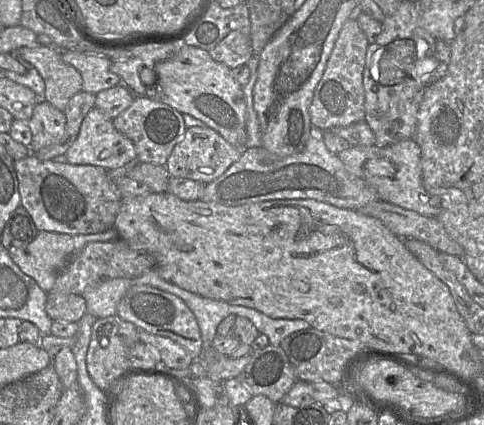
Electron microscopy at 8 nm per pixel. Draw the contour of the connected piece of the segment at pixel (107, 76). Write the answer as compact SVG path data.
M73 50L60 51L63 61L80 72L83 79L82 91L97 94L122 84L121 78L111 71L112 61L108 56Z

